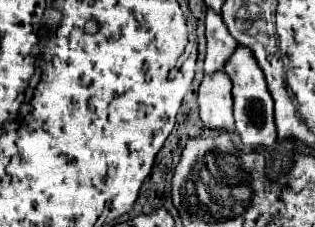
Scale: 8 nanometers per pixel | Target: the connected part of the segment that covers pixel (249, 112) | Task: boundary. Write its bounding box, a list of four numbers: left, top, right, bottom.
[224,44,278,150]

